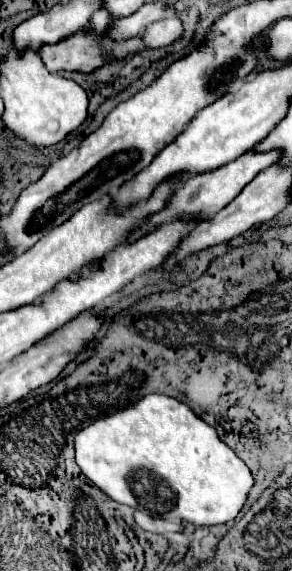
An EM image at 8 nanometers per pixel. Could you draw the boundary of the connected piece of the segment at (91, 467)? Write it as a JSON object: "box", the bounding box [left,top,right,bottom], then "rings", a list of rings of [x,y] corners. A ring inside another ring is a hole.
{"box":[74,395,254,525],"rings":[[[148,395],[128,409],[90,423],[74,443],[82,473],[116,503],[138,509],[130,479],[142,469],[154,471],[176,495],[172,515],[194,525],[220,525],[236,519],[254,485],[250,469],[218,437],[216,429],[168,395]]]}

